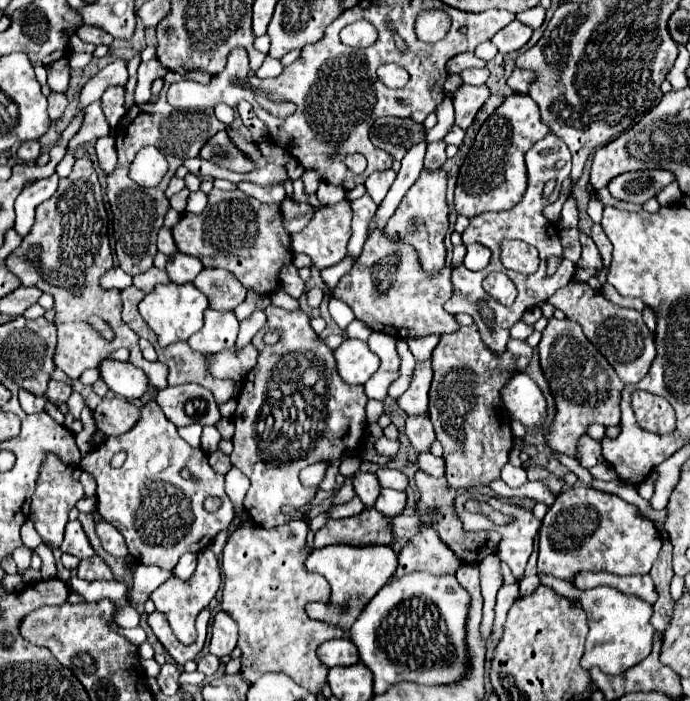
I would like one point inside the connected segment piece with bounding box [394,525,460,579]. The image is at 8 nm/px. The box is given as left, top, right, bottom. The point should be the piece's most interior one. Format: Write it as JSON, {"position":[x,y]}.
{"position":[424,552]}

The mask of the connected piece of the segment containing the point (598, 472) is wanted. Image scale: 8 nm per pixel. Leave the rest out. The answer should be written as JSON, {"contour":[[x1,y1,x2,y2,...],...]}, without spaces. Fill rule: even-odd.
{"contour":[[600,463,600,465,592,467,590,471,592,471,592,475,594,475,596,479,604,479,604,481,614,481,614,479,618,479,616,471,614,471,612,465,608,465,608,463]]}

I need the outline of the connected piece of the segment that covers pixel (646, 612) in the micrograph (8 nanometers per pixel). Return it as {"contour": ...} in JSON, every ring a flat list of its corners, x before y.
{"contour":[[538,573,542,585,552,587,554,591,563,597,578,599,578,603,588,613,588,637,584,647,584,657,580,665,584,669,600,667,602,673,618,675,630,669,632,665,646,659,652,651,652,635,654,627,650,625,652,617,652,605,642,601,634,595,624,595,612,587,594,587,594,589,580,590,570,583,559,580,551,575]]}

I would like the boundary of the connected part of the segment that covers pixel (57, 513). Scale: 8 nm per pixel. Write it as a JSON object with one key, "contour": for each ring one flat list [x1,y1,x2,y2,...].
{"contour":[[46,453,46,459,42,461,40,475,36,481,36,493,32,495,32,505,30,505,30,521,34,523,36,531,40,537,54,547,60,545,64,537,64,527,68,523,68,511,84,497,84,489,78,481,78,465,66,465,60,461,54,453]]}

